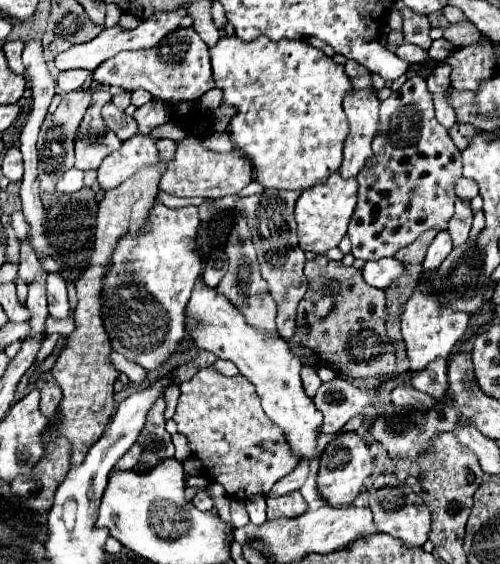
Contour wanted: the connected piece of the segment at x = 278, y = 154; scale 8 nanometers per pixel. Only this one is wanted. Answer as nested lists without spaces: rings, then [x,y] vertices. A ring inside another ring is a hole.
[[[226,35],[220,37],[218,45],[210,49],[210,59],[212,59],[212,73],[216,79],[216,87],[222,89],[222,93],[224,93],[222,101],[230,103],[236,109],[236,115],[230,119],[230,125],[228,125],[228,135],[234,141],[236,149],[240,149],[246,157],[250,157],[252,167],[254,167],[254,179],[264,189],[290,189],[290,191],[298,189],[298,191],[302,191],[302,189],[326,183],[326,179],[340,169],[340,165],[342,165],[342,143],[348,135],[348,123],[346,123],[346,115],[342,111],[342,101],[352,91],[352,79],[346,75],[344,65],[334,63],[332,57],[324,55],[320,49],[308,45],[306,41],[276,41],[274,43],[268,37],[258,37],[256,41],[246,43],[238,37],[226,37]]]

